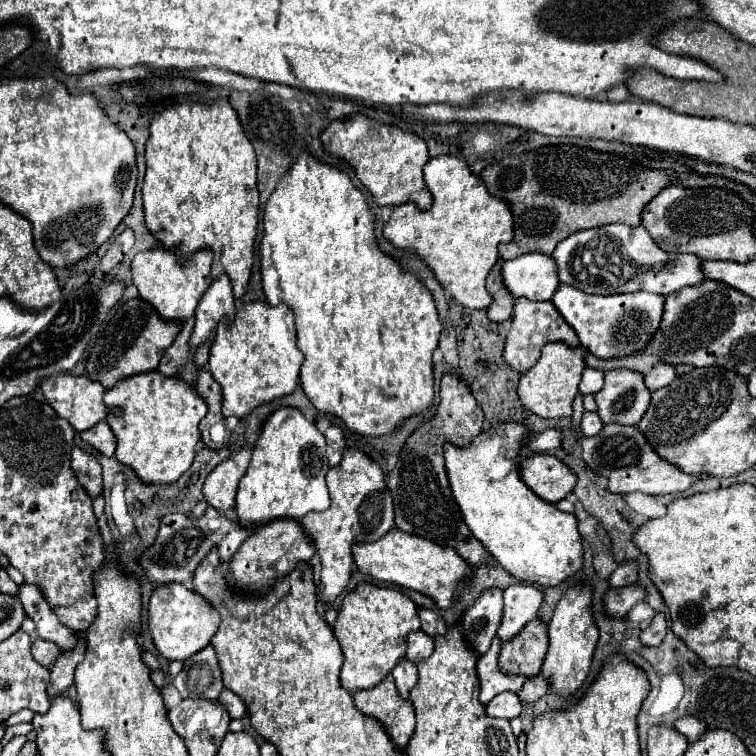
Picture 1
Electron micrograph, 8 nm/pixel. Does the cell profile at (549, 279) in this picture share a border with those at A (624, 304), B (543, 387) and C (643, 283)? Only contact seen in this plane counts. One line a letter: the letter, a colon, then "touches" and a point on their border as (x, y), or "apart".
A: touches (555, 292)
B: apart
C: touches (556, 268)

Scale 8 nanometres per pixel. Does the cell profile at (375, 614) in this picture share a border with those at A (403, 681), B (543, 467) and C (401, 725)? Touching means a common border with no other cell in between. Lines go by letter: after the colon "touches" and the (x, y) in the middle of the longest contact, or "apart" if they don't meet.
A: touches (396, 664)
B: apart
C: touches (373, 686)

